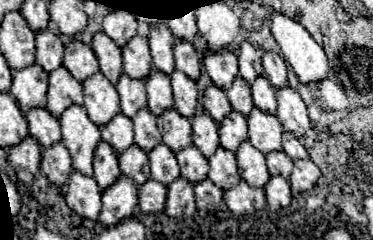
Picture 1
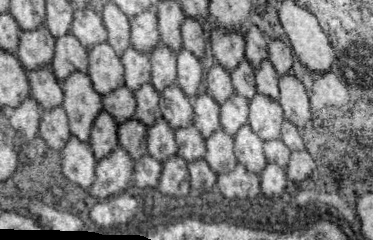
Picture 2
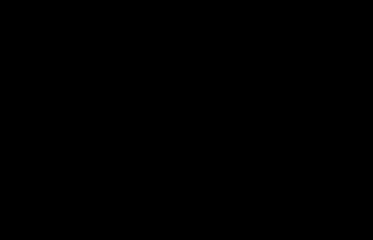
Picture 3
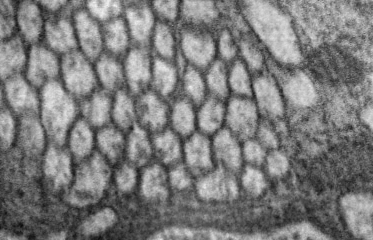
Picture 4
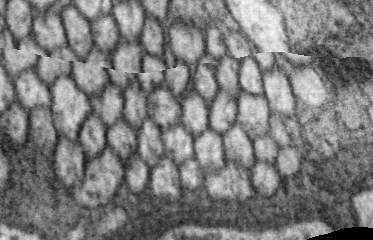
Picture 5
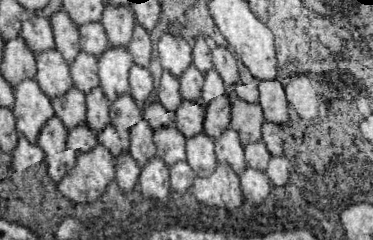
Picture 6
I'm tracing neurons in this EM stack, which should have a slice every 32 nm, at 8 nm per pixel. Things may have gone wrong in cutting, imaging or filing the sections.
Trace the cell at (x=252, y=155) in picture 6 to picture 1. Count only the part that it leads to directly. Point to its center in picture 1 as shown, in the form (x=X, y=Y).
(x=279, y=163)

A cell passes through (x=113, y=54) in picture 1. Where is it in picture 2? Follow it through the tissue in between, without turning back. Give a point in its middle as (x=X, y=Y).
(x=117, y=23)

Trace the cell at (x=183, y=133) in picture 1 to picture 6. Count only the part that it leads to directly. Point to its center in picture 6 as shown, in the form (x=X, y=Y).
(x=126, y=118)

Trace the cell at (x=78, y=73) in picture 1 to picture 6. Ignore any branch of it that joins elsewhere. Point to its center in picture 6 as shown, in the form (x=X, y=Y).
(x=37, y=33)

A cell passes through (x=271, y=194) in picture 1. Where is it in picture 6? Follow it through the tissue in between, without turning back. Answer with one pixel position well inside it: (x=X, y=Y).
(x=256, y=187)

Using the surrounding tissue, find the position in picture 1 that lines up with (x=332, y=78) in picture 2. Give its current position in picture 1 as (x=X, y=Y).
(x=327, y=81)

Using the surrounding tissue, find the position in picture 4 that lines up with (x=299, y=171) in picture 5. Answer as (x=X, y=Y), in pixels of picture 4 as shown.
(x=288, y=171)

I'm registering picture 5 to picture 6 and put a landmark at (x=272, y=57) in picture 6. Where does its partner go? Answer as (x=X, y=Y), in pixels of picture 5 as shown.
(x=284, y=36)

